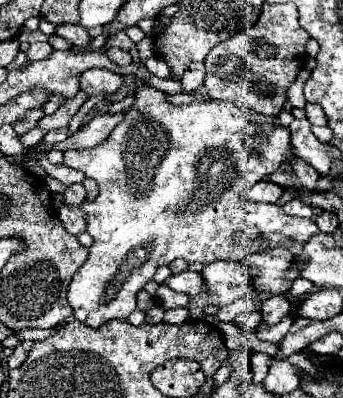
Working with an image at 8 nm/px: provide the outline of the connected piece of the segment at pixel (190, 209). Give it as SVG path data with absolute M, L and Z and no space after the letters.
M148 84L146 86L138 86L136 92L134 92L134 104L130 108L126 108L124 120L112 130L112 134L104 142L100 142L98 146L88 148L88 150L68 150L64 154L64 164L66 166L82 170L88 178L96 180L98 188L100 188L100 194L98 194L98 198L94 202L82 204L82 208L88 214L88 234L94 238L94 244L90 246L88 260L74 274L70 290L68 290L68 302L70 302L72 310L74 310L74 318L78 322L90 326L90 328L100 328L102 324L106 324L108 320L114 320L114 318L128 318L128 314L136 310L136 294L144 288L146 282L152 280L156 268L162 266L162 264L170 264L176 258L184 258L190 264L194 264L194 262L210 264L214 260L246 260L246 256L250 256L254 252L266 252L266 248L262 248L258 242L246 242L246 244L238 242L236 240L236 232L246 232L248 238L268 236L268 234L282 234L282 236L286 236L286 238L292 240L292 246L288 246L288 250L292 254L300 254L302 248L304 248L304 244L314 234L320 232L318 226L316 226L316 222L312 218L310 220L306 220L306 218L290 218L288 214L284 214L284 210L282 210L280 204L252 202L252 200L248 200L248 198L242 196L244 190L248 190L250 186L254 186L256 182L260 182L262 178L266 178L268 174L276 172L282 166L282 162L286 160L288 152L292 152L290 130L286 126L282 126L278 118L268 118L268 116L256 114L252 110L246 110L246 108L234 106L232 102L222 102L222 100L202 100L202 102L192 102L192 104L186 104L186 106L174 106L174 104L168 102L166 92L156 90L156 88L148 86Z

